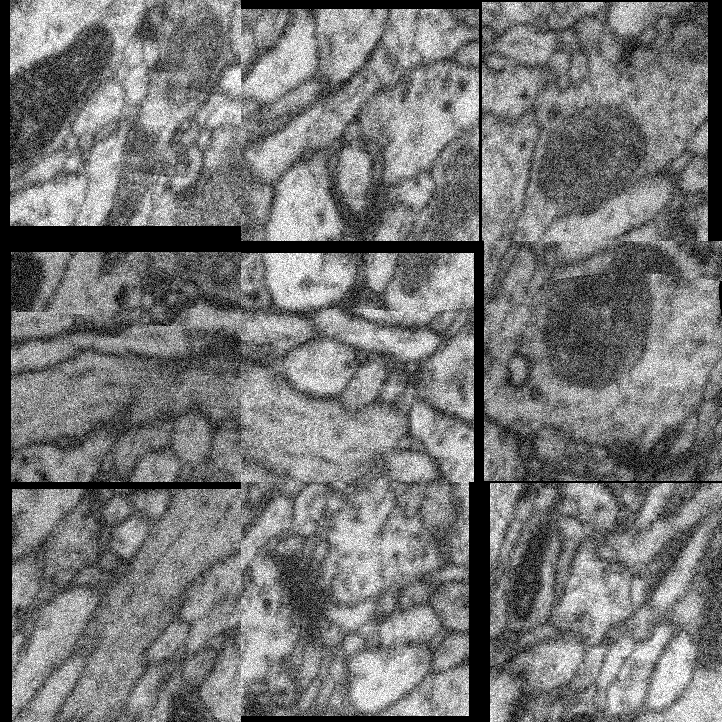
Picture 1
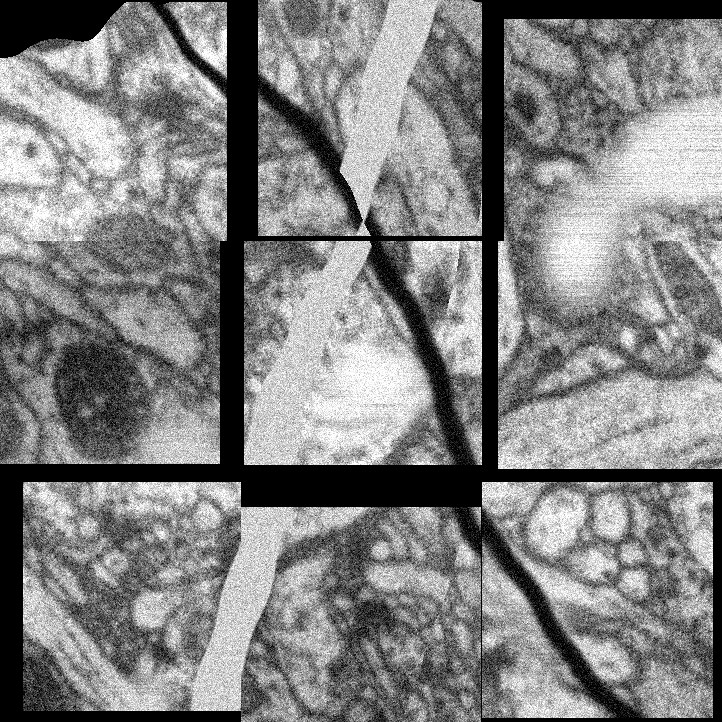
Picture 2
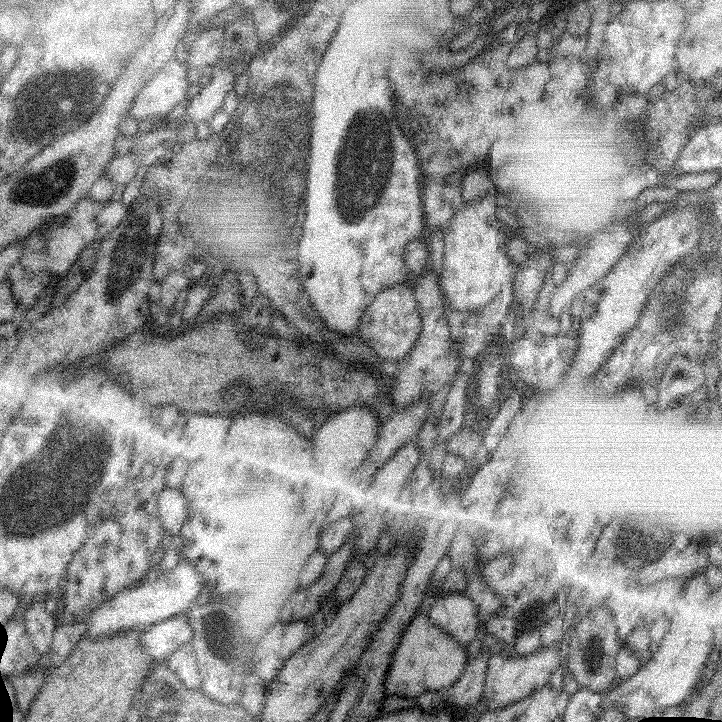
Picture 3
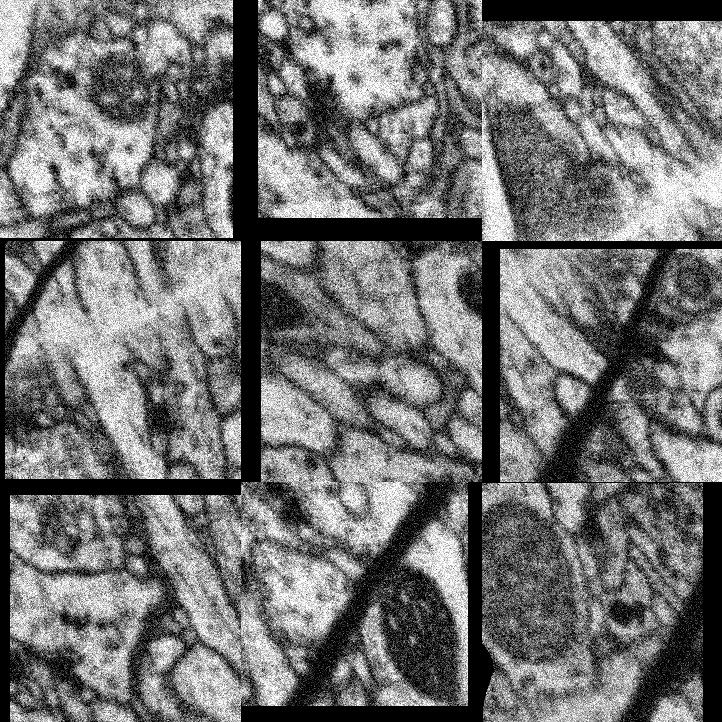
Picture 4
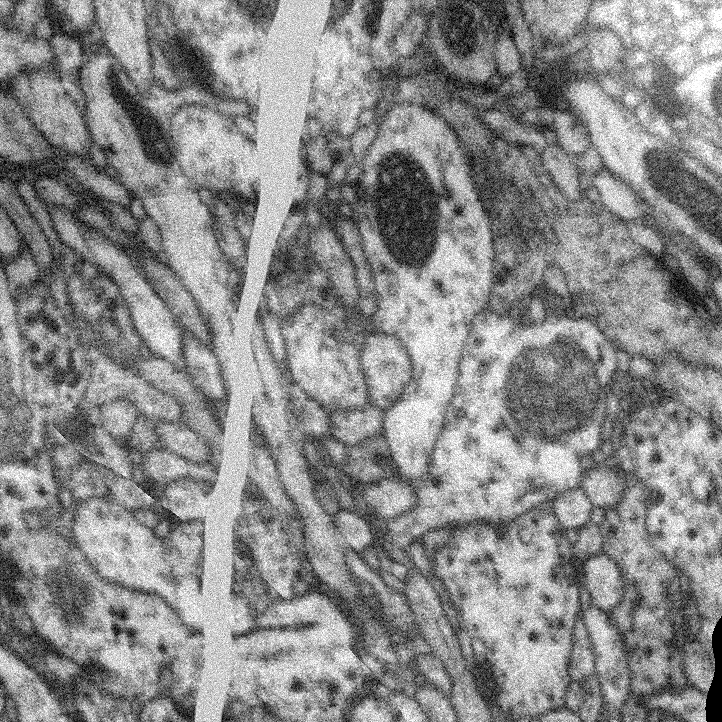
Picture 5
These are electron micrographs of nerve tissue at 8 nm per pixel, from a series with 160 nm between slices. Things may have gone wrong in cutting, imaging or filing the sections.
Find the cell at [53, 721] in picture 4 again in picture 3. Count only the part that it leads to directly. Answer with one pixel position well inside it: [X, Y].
[663, 682]

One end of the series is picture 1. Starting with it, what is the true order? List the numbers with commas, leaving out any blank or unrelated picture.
1, 2, 3, 4, 5

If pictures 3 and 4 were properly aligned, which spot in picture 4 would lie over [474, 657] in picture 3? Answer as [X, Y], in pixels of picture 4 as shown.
[123, 682]

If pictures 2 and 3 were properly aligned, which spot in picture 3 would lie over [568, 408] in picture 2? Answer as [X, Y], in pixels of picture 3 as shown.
[275, 329]

